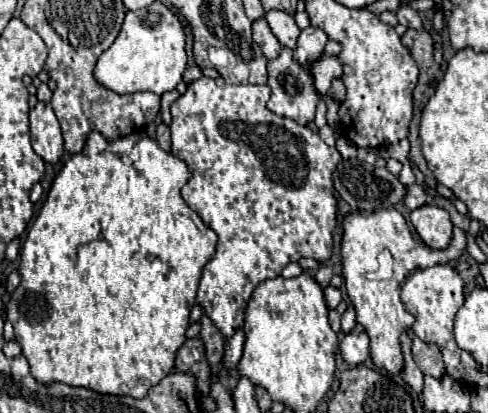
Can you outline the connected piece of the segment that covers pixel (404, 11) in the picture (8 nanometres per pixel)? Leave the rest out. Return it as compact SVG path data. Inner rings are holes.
M410 6L398 8L396 16L398 16L398 22L400 22L402 26L406 26L406 28L412 28L412 30L422 30L422 28L424 28L420 14L418 14L416 10L412 10Z

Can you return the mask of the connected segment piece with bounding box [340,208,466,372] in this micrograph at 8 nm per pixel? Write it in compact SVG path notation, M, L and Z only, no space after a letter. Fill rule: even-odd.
M380 208L366 216L362 212L346 214L342 220L342 230L342 276L346 282L350 302L356 308L356 320L364 326L366 334L370 336L372 360L378 368L384 368L388 372L400 372L404 360L398 336L414 322L414 316L406 310L404 302L400 300L402 282L416 268L428 268L432 264L442 264L460 258L462 250L466 248L464 230L454 228L452 244L446 250L428 250L426 246L416 244L406 220L394 208Z

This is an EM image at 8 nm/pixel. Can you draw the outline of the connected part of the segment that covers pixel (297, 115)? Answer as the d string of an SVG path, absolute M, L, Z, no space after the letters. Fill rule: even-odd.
M282 48L280 56L274 60L268 60L268 86L272 90L272 96L268 100L268 108L278 114L296 120L298 124L308 124L314 120L318 96L312 92L312 78L308 72L294 60L294 52L290 48Z

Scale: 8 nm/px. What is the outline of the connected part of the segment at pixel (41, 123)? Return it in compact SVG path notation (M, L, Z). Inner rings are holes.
M38 102L30 110L30 136L34 152L50 164L56 164L64 152L60 124L50 104Z

